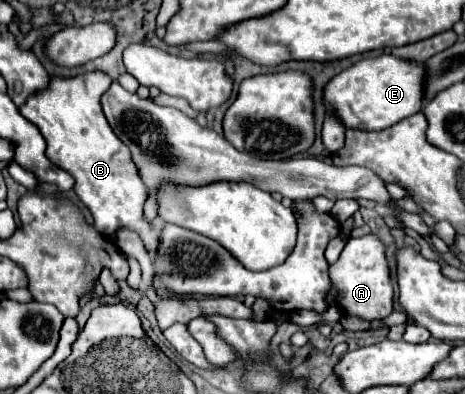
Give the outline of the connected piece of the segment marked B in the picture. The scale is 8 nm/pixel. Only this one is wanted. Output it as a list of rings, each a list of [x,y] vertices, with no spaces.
[[[88,71],[76,77],[50,75],[50,85],[42,89],[42,93],[30,95],[26,105],[20,107],[20,113],[34,123],[46,139],[46,157],[76,179],[74,191],[92,211],[94,227],[102,235],[114,235],[120,227],[136,231],[148,253],[154,253],[158,249],[158,233],[152,231],[142,213],[148,189],[138,175],[130,149],[114,135],[100,107],[100,97],[110,83],[110,75],[102,71]]]

